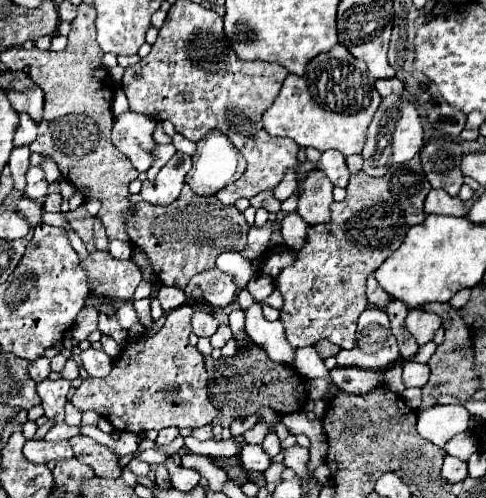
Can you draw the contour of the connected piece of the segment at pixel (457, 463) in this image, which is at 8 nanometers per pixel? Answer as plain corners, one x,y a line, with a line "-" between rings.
444,456
444,464
442,464
442,476
448,482
462,482
468,476
468,466
464,460
456,458
456,456

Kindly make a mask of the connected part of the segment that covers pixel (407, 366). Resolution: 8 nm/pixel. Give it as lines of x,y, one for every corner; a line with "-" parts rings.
404,362
402,364
404,374
402,374
402,382
406,388
424,388
430,376
430,368
426,364
418,364
418,362

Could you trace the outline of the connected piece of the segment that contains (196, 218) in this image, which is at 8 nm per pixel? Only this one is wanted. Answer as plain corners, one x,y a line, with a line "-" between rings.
184,184
180,198
168,206
136,202
132,216
124,216
130,240
148,256
160,284
184,288
194,274
212,270
220,252
246,248
248,222
236,206
222,204
216,196
198,196

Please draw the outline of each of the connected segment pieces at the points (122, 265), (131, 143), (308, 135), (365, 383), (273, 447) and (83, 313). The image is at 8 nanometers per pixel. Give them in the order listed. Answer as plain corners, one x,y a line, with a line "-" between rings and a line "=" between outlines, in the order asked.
102,250
88,252
88,256
80,260
80,266
88,274
90,290
96,296
112,300
132,296
142,281
140,269
132,260
116,260
=
124,112
116,116
114,128
112,128
112,142
118,150
122,150
134,168
138,172
144,172
152,164
152,150
156,142
152,140
152,132
156,128
156,122
150,116
136,114
136,112
=
336,44
332,52
318,54
310,60
304,76
286,76
280,94
262,114
262,122
270,136
286,136
298,146
312,146
320,152
334,148
344,156
350,156
362,152
366,128
372,122
380,100
364,64
360,64
360,60
356,60
342,44
=
336,366
330,370
330,376
338,384
338,388
348,394
366,394
382,384
380,370
362,370
362,368
358,370
358,368
=
274,430
268,432
268,436
266,436
264,442
262,442
262,448
264,448
270,456
276,456
276,454
280,452
280,440
278,440
278,436
276,436
=
82,308
70,334
76,342
82,342
96,330
96,324
98,324
98,310
96,308

